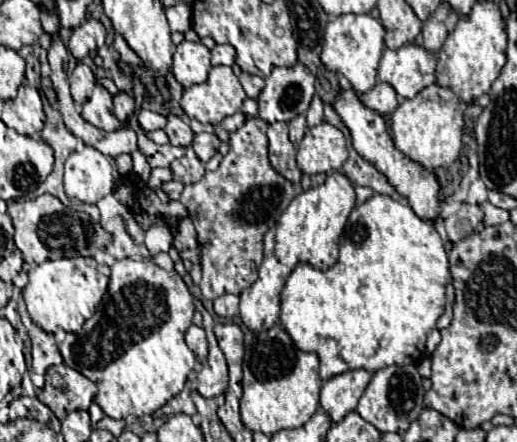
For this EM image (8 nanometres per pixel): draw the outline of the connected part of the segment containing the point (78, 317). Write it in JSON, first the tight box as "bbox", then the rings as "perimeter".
{"bbox":[24,257,110,349],"perimeter":[[[68,257],[56,261],[44,261],[36,269],[28,271],[28,285],[24,287],[24,303],[32,321],[51,334],[59,349],[66,332],[80,331],[84,321],[94,315],[110,283],[110,267],[98,265],[94,257]]]}

